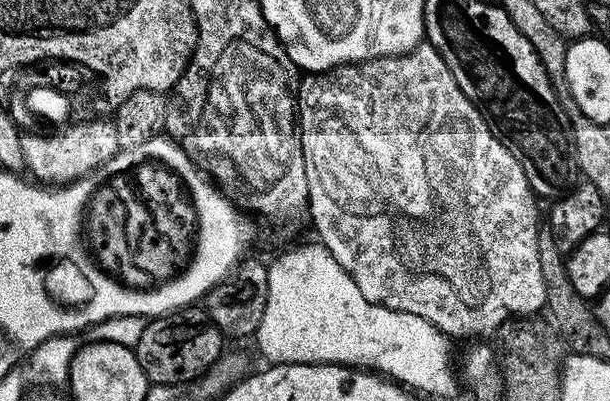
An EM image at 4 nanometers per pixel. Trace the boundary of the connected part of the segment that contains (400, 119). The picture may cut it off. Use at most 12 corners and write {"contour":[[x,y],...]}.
{"contour":[[429,42],[307,74],[308,219],[447,337],[545,308],[539,200]]}

